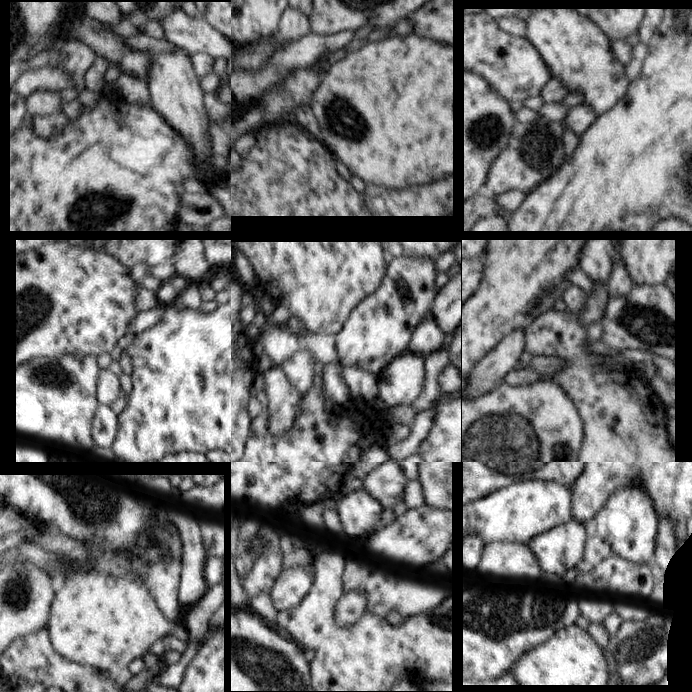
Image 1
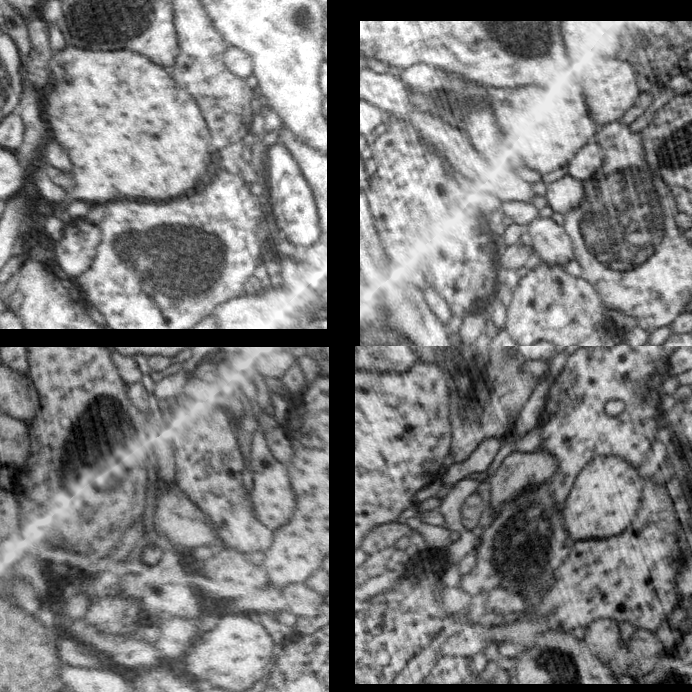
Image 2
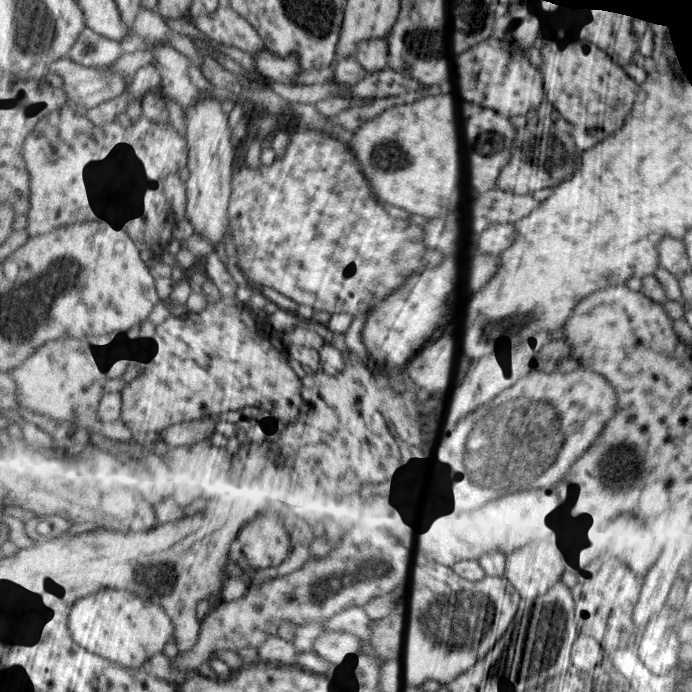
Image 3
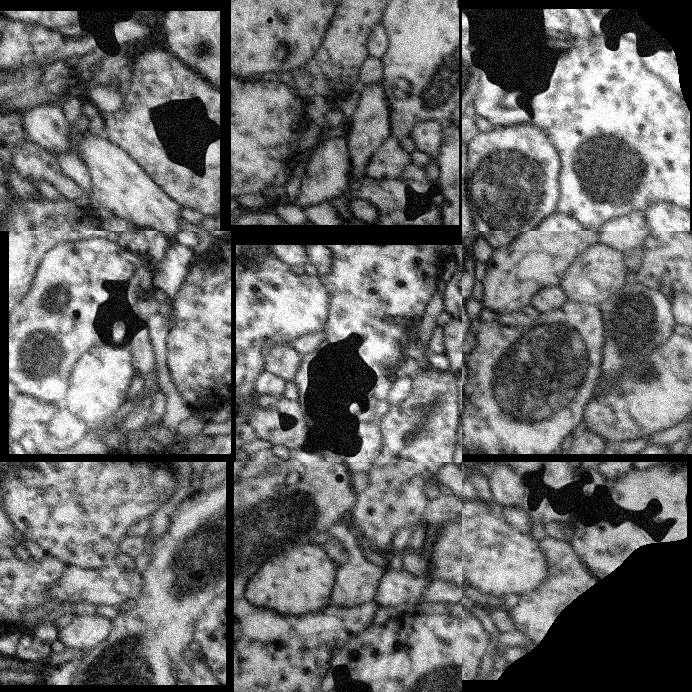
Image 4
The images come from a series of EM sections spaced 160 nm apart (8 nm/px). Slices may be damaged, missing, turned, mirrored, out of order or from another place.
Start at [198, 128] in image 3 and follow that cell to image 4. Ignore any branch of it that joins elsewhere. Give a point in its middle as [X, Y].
[122, 184]

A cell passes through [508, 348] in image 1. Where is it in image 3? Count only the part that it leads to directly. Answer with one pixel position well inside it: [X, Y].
[495, 374]

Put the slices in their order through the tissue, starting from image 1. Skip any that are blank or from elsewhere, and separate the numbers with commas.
1, 3, 4, 2

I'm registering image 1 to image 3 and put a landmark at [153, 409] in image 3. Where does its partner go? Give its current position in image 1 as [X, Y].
[140, 443]

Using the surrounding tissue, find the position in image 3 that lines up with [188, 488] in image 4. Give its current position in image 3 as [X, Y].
[102, 513]

